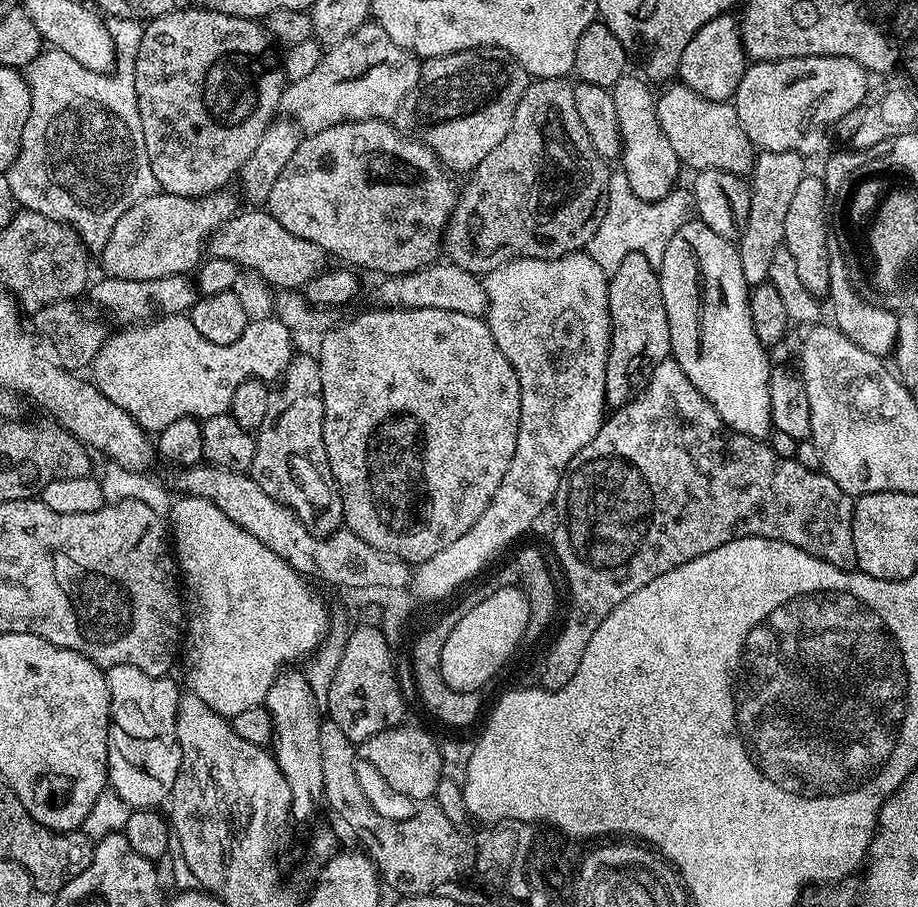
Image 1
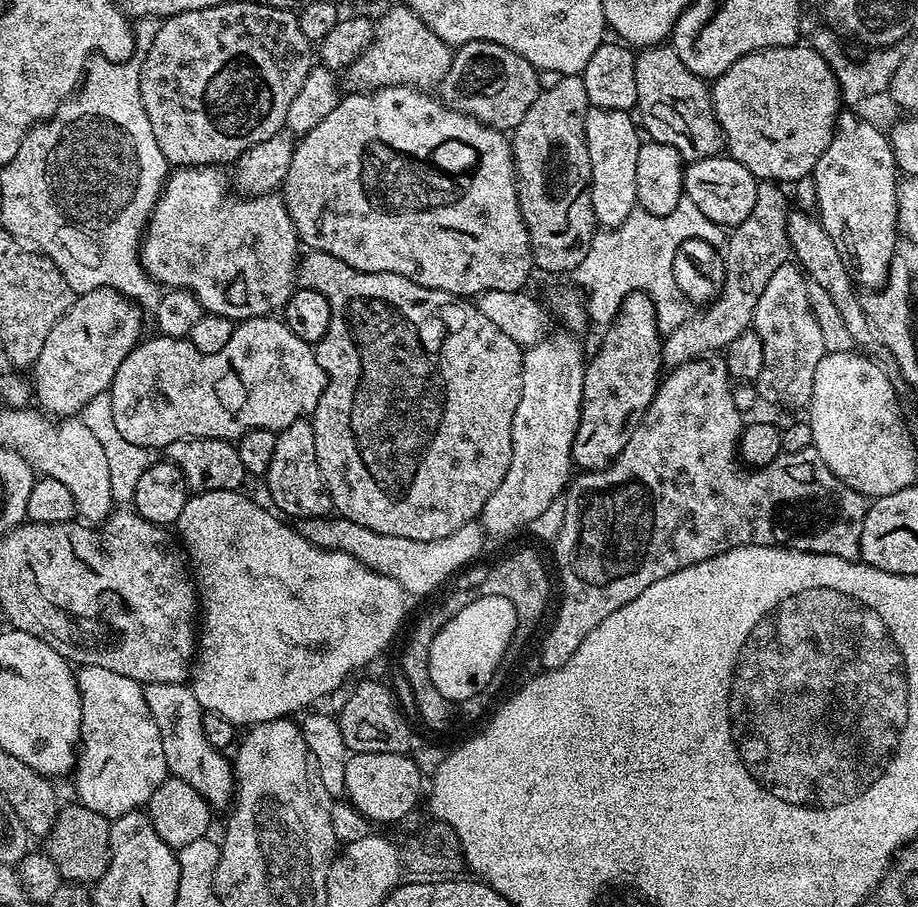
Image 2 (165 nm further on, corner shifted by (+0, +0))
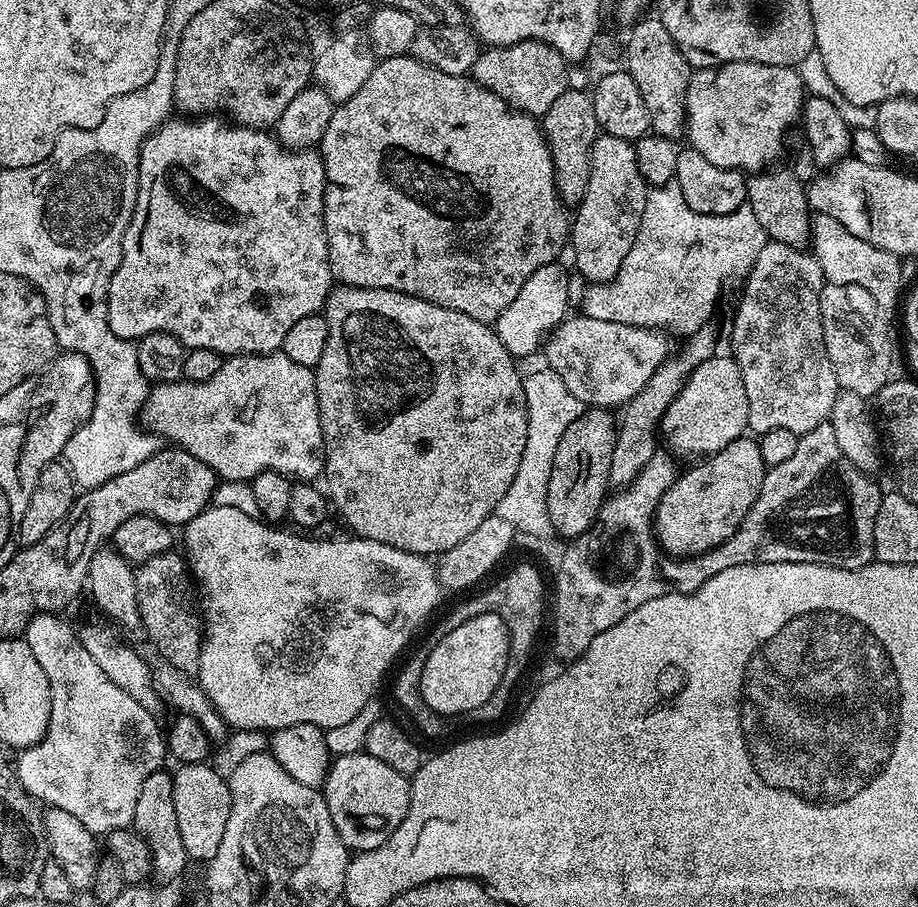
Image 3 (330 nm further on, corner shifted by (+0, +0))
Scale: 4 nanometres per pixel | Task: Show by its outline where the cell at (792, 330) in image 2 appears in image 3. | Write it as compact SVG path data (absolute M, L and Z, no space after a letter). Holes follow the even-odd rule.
M769 239L748 269L744 282L744 293L732 320L730 352L742 370L742 382L746 386L748 432L763 434L779 428L797 434L812 432L814 426L831 417L832 407L841 391L824 341L820 295L826 281L822 266L811 251Z

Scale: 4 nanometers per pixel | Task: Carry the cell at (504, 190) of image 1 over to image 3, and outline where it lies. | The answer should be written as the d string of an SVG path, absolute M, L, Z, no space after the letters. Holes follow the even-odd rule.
M567 91L550 106L542 118L544 137L548 139L550 154L554 162L556 189L565 205L579 205L590 182L590 158L598 135L592 97L587 91Z

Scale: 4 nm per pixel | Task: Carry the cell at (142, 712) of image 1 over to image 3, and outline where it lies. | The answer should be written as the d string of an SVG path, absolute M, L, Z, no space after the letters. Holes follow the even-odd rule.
M41 612L33 616L22 633L22 639L30 646L30 654L38 658L38 666L46 673L46 682L50 682L50 722L44 737L33 748L25 748L17 755L20 757L14 760L14 771L33 800L74 814L93 834L107 834L131 825L142 782L165 767L166 736L161 725L160 728L156 725L157 717L153 713L138 706L126 690L106 678L98 662L94 662L86 646L82 646L77 629L71 628L62 617Z

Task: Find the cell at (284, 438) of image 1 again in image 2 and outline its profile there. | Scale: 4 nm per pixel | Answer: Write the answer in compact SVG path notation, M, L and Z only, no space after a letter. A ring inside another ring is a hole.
M301 418L294 421L290 427L283 429L277 435L274 458L270 460L266 473L267 480L268 492L285 517L328 516L333 511L332 499L328 493L328 487L324 485L322 470L318 466L314 430L307 419Z

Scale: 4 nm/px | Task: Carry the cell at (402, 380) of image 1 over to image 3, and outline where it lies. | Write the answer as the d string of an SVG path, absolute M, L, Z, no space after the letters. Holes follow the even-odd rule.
M340 284L328 293L322 315L328 327L326 350L322 350L322 358L314 371L324 439L322 481L331 507L340 511L341 518L356 531L353 533L361 540L382 542L419 556L439 557L441 552L458 546L462 538L474 534L474 530L482 526L487 516L495 513L498 502L506 490L510 490L510 482L514 482L514 474L518 474L518 466L526 450L528 407L522 372L516 369L517 361L502 346L493 325L478 322L478 318L470 318L458 310L450 310L446 306L438 306L434 302L394 290L352 288L349 284Z

